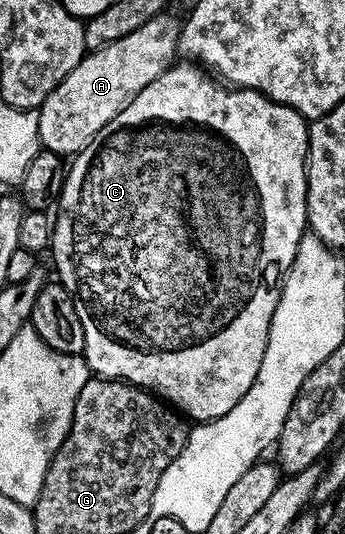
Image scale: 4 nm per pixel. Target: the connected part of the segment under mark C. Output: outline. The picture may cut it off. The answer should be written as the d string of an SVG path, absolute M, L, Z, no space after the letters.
M172 64L170 69L164 71L157 79L153 79L153 83L149 83L149 87L145 87L139 92L116 117L109 119L109 123L105 123L105 127L101 127L101 131L97 131L97 135L93 139L93 143L89 143L89 147L85 147L81 152L74 154L72 161L75 162L72 165L70 162L69 168L67 169L67 178L63 180L63 190L57 202L59 214L56 212L53 217L55 230L51 236L49 257L55 260L55 269L59 272L58 280L61 284L78 298L80 302L91 301L92 317L89 317L90 324L85 328L85 360L88 370L99 379L118 379L127 382L129 385L140 386L152 394L158 395L164 402L170 403L180 414L186 415L192 422L200 423L215 421L217 418L225 416L251 390L251 385L259 374L259 368L265 355L273 311L279 302L281 282L287 276L288 269L290 269L295 261L295 256L299 250L299 241L304 237L305 230L308 228L307 151L311 147L311 135L309 132L308 118L301 116L293 107L277 103L273 99L266 97L263 93L258 93L252 89L228 87L222 80L216 79L206 68L200 67L198 64L179 64Z

